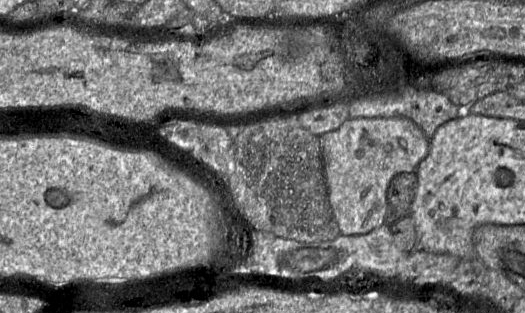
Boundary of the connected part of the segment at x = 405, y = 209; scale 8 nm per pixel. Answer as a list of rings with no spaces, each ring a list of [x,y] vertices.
[[[403,172],[391,179],[387,189],[385,224],[392,225],[410,214],[416,189],[415,172]]]

